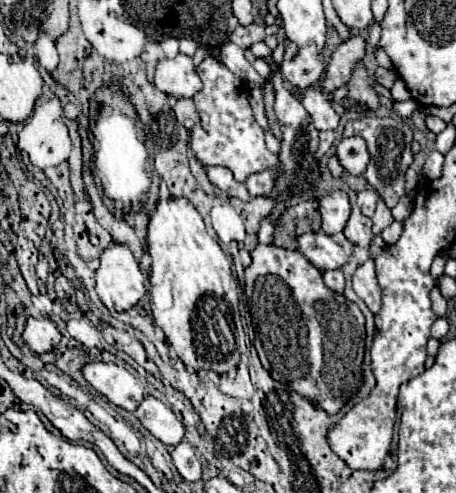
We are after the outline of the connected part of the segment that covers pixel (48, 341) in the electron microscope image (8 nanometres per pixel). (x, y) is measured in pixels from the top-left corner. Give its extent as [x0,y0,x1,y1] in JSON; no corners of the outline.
[23,318,63,354]

